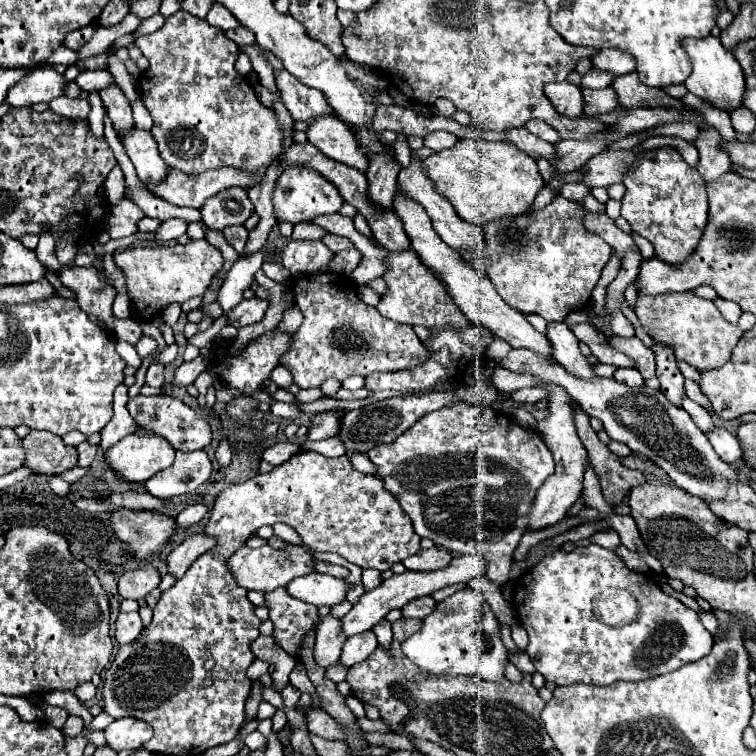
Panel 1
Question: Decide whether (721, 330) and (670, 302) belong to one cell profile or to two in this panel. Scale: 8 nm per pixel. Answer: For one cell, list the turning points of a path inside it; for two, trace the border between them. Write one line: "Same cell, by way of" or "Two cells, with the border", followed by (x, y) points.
Same cell, by way of (699, 327)

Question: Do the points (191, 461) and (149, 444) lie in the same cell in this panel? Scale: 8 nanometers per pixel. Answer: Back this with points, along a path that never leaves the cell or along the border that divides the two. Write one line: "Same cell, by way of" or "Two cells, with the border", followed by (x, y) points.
Two cells, with the border (144, 484), (152, 476), (160, 472), (160, 470), (165, 470), (168, 466), (171, 466), (174, 463), (177, 451)

